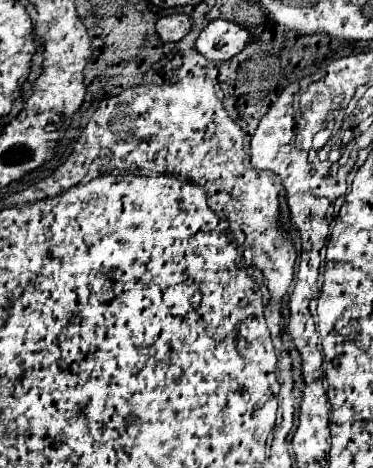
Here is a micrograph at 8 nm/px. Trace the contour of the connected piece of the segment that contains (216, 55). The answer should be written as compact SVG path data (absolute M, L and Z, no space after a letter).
M212 21L198 37L196 47L198 51L212 61L226 61L238 55L248 43L252 35L236 23L230 21Z

